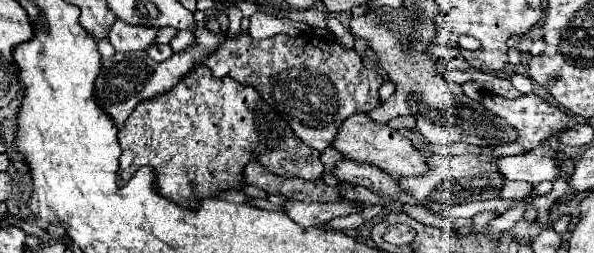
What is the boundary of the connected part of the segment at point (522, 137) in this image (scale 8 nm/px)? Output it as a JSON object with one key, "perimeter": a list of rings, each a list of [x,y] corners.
{"perimeter":[[[482,92],[480,102],[482,102],[490,112],[494,112],[494,114],[500,116],[500,118],[504,118],[512,128],[516,128],[516,132],[518,132],[516,142],[522,144],[526,150],[536,148],[542,140],[550,138],[550,136],[556,134],[556,132],[562,132],[562,130],[568,128],[568,124],[570,124],[570,116],[568,116],[566,112],[562,112],[560,106],[548,102],[546,98],[538,96],[536,92],[522,94],[520,98],[502,98],[502,96],[496,96],[496,94],[490,94],[490,92]]]}

